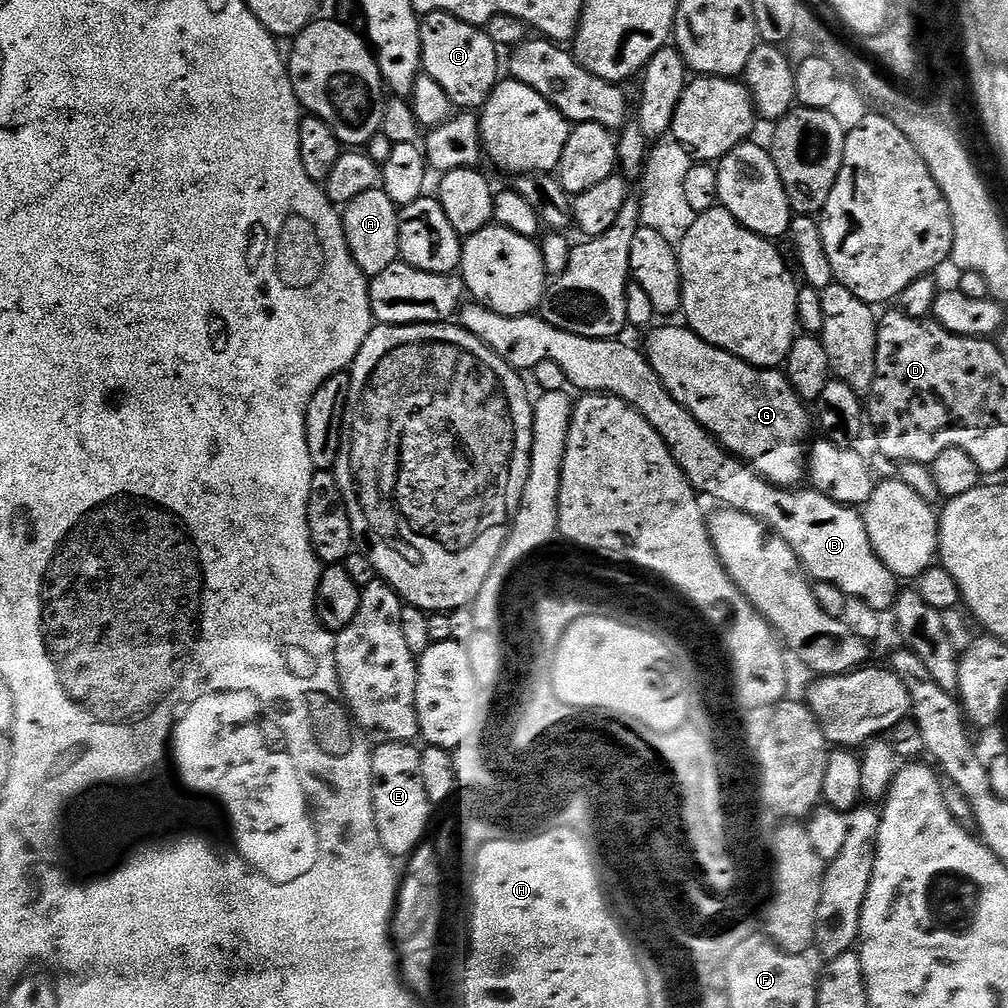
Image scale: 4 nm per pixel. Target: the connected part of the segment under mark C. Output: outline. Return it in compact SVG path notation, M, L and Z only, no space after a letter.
M445 12L427 13L420 21L420 63L423 75L434 78L460 110L479 110L501 79L502 56L483 27L467 24Z

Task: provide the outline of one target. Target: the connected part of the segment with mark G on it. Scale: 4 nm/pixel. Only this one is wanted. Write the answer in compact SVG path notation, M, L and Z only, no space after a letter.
M687 326L655 328L647 333L648 341L642 344L642 351L670 395L707 432L711 432L731 455L743 460L756 475L763 476L777 488L799 485L796 483L803 481L806 476L806 445L809 443L808 431L814 428L814 420L809 409L808 412L804 409L807 408L805 401L794 391L787 375L774 368L755 368L726 350L707 344L699 334Z

